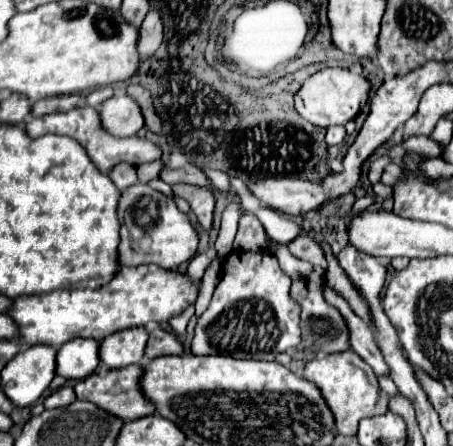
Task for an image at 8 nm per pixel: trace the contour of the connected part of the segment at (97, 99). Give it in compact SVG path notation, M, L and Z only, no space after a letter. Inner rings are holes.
M102 87L102 89L96 89L96 91L92 91L92 93L86 97L86 103L88 103L90 107L94 107L94 109L100 109L100 105L102 105L108 97L112 97L114 93L116 93L114 87Z

